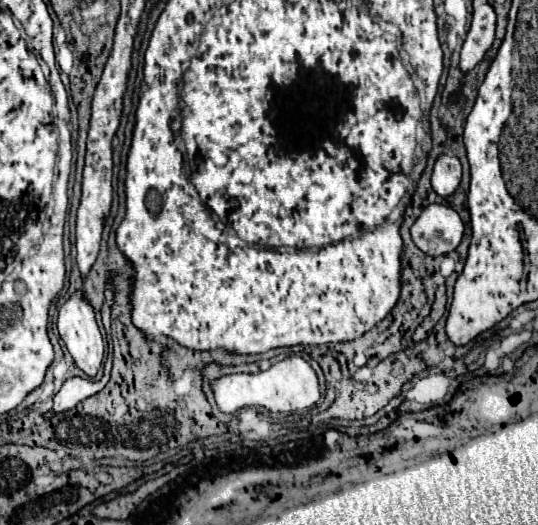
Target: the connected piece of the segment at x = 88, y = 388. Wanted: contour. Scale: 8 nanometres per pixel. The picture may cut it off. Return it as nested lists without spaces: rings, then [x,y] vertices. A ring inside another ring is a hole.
[[[108,342],[109,354],[107,356],[103,375],[100,380],[87,380],[84,378],[70,378],[64,382],[64,386],[60,388],[60,392],[54,396],[52,404],[50,404],[50,412],[48,414],[56,414],[56,412],[64,412],[70,410],[72,406],[76,406],[76,402],[82,402],[88,396],[94,396],[96,392],[100,392],[110,379],[112,370],[112,343]]]

